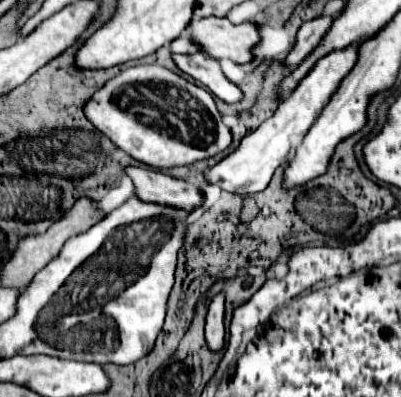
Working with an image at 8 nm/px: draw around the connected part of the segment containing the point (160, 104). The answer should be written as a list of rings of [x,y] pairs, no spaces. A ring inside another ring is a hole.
[[[160,65],[124,69],[94,93],[84,113],[122,151],[154,169],[194,165],[232,143],[232,131],[224,125],[214,97]]]

